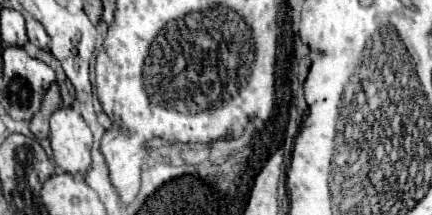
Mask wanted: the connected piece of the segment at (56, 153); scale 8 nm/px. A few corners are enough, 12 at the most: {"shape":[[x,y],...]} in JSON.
{"shape":[[73,108],[51,116],[61,172],[91,170],[93,134]]}

